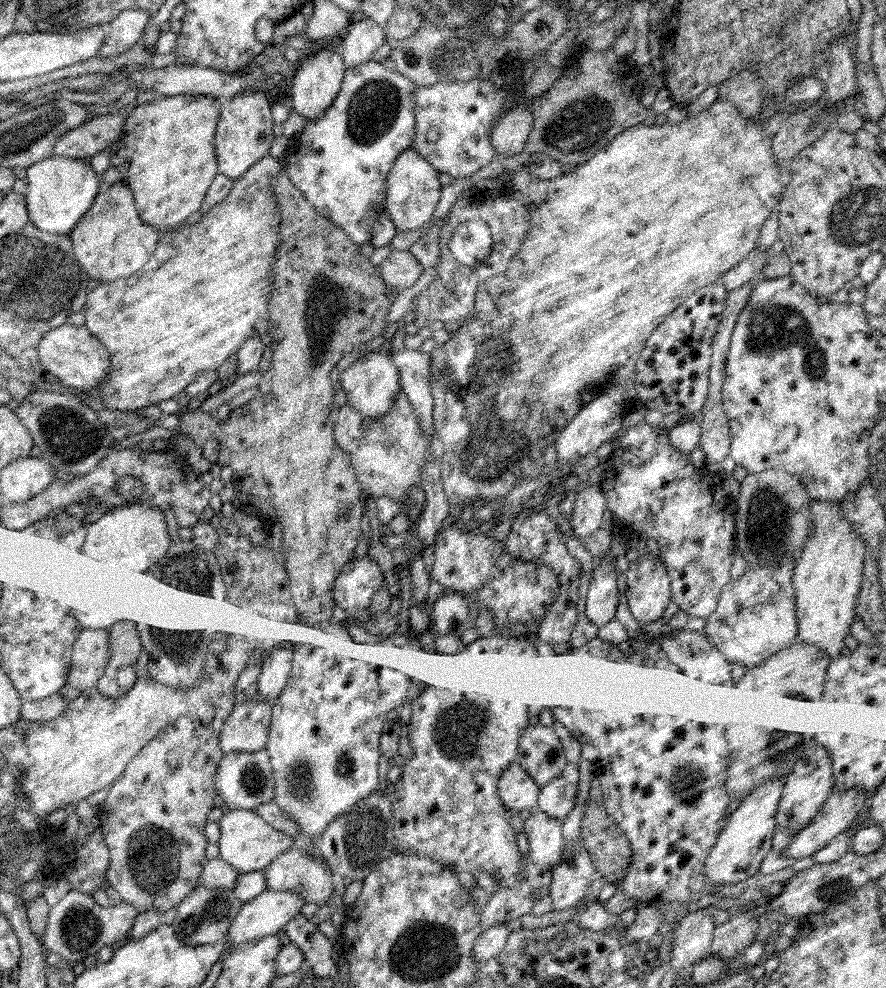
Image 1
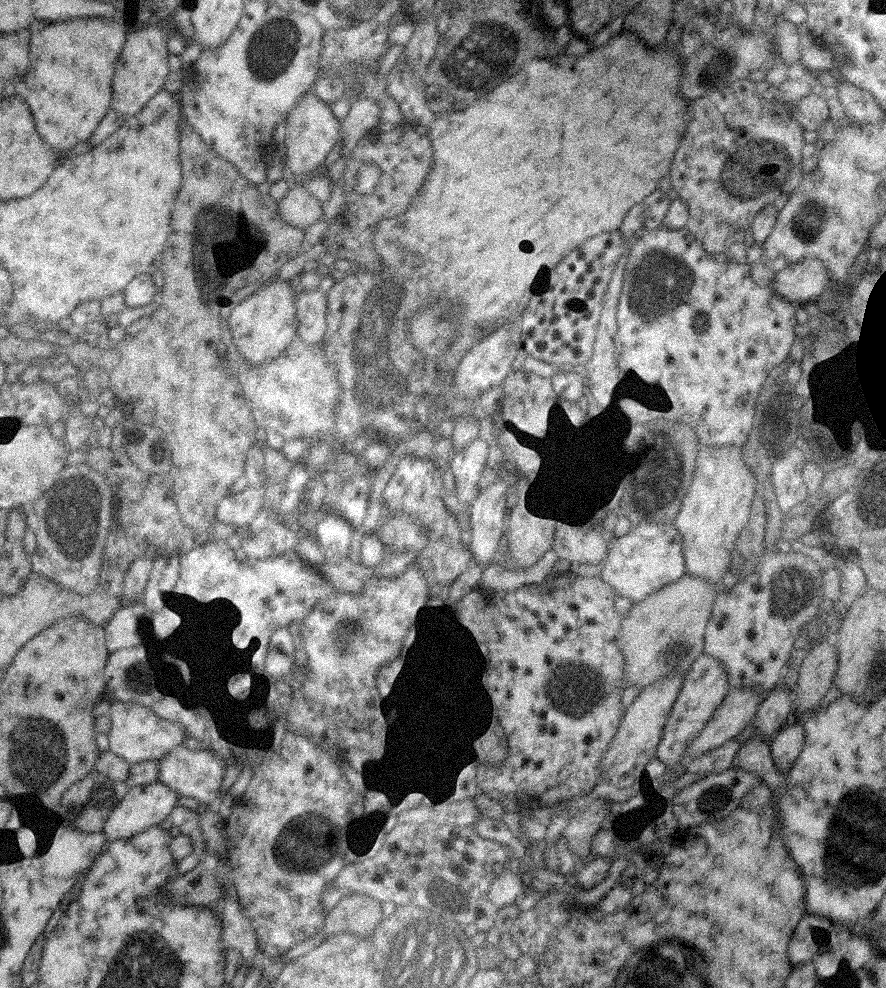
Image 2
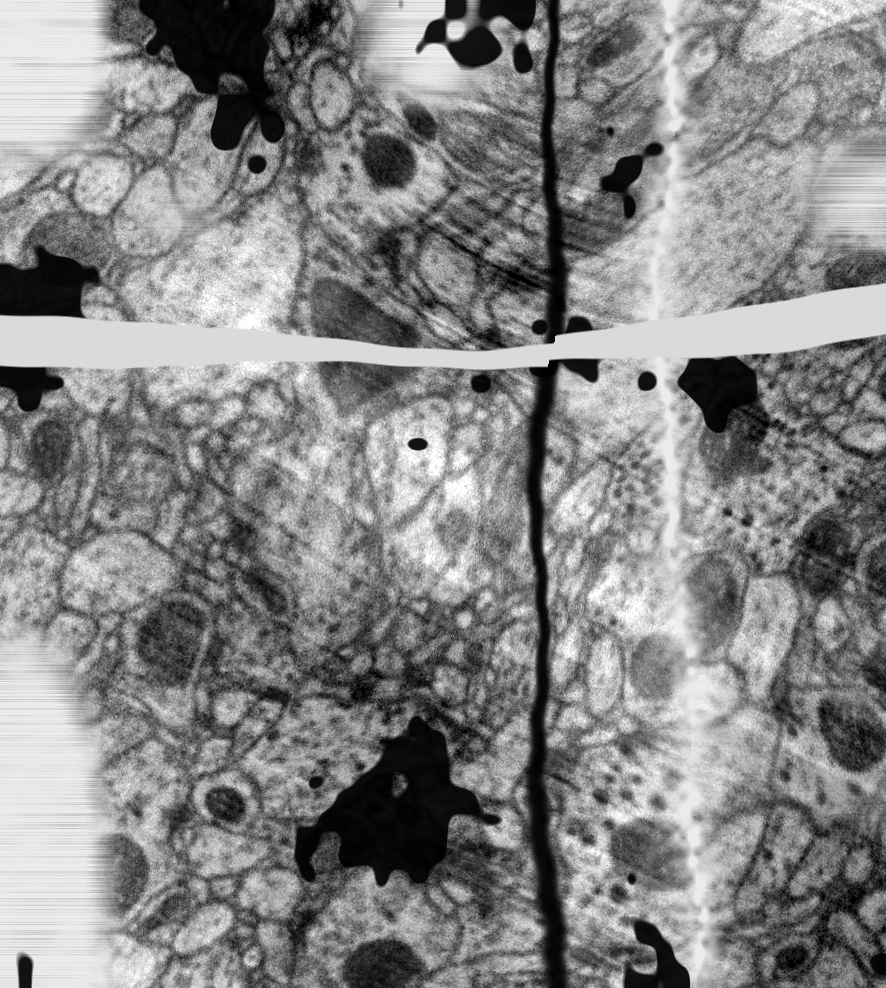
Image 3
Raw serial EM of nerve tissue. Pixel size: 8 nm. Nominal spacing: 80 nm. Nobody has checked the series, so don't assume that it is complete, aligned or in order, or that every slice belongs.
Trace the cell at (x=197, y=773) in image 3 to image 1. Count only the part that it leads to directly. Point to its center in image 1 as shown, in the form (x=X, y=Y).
(x=246, y=728)

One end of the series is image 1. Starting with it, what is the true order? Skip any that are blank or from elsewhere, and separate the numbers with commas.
1, 2, 3

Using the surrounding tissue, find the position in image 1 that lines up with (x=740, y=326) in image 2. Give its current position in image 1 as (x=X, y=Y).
(x=850, y=367)

